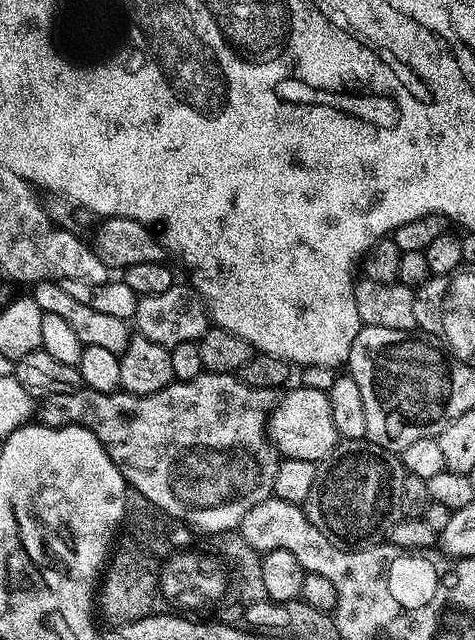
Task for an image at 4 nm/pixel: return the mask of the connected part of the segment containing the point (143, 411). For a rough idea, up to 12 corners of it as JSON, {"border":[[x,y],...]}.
{"border":[[274,388],[49,394],[160,512],[203,534],[272,499]]}

